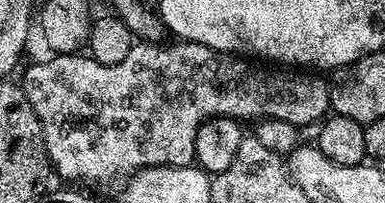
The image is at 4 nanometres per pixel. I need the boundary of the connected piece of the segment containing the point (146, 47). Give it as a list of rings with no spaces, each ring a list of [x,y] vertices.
[[[170,41],[165,45],[157,43],[135,42],[130,48],[128,57],[114,65],[104,65],[96,61],[86,53],[75,53],[72,55],[51,54],[51,59],[43,63],[34,63],[20,78],[20,86],[32,101],[32,109],[42,126],[42,136],[46,142],[46,154],[50,157],[53,170],[58,171],[66,179],[102,179],[105,175],[114,175],[121,169],[122,163],[138,163],[134,165],[190,165],[195,162],[194,146],[196,145],[196,133],[200,125],[211,117],[243,117],[242,115],[254,115],[265,119],[283,119],[292,126],[305,129],[309,123],[317,124],[327,118],[331,110],[330,89],[325,78],[317,79],[317,74],[303,73],[298,69],[275,69],[270,65],[258,65],[253,67],[251,60],[246,57],[239,57],[234,53],[223,53],[213,51],[211,47],[205,47],[199,43],[187,43],[185,41]]]

